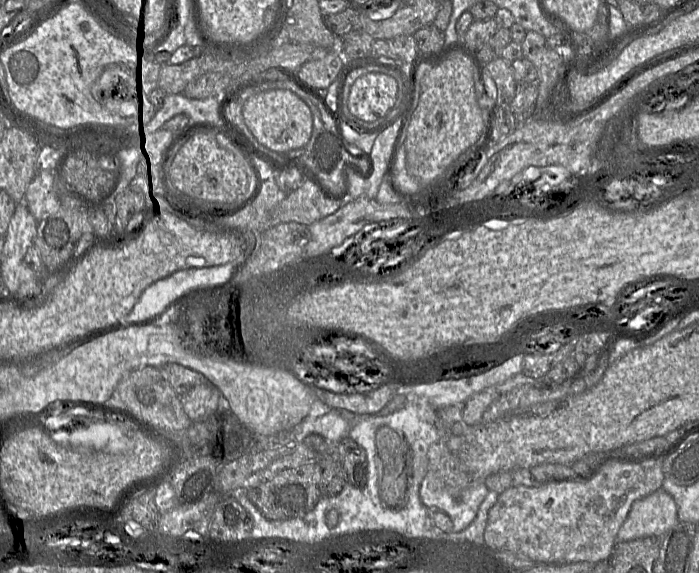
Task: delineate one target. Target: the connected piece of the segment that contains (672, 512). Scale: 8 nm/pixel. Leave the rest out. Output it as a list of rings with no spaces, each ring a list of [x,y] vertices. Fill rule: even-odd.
[[[660,488],[633,502],[618,531],[616,542],[628,542],[643,537],[662,537],[679,522],[673,497]]]

